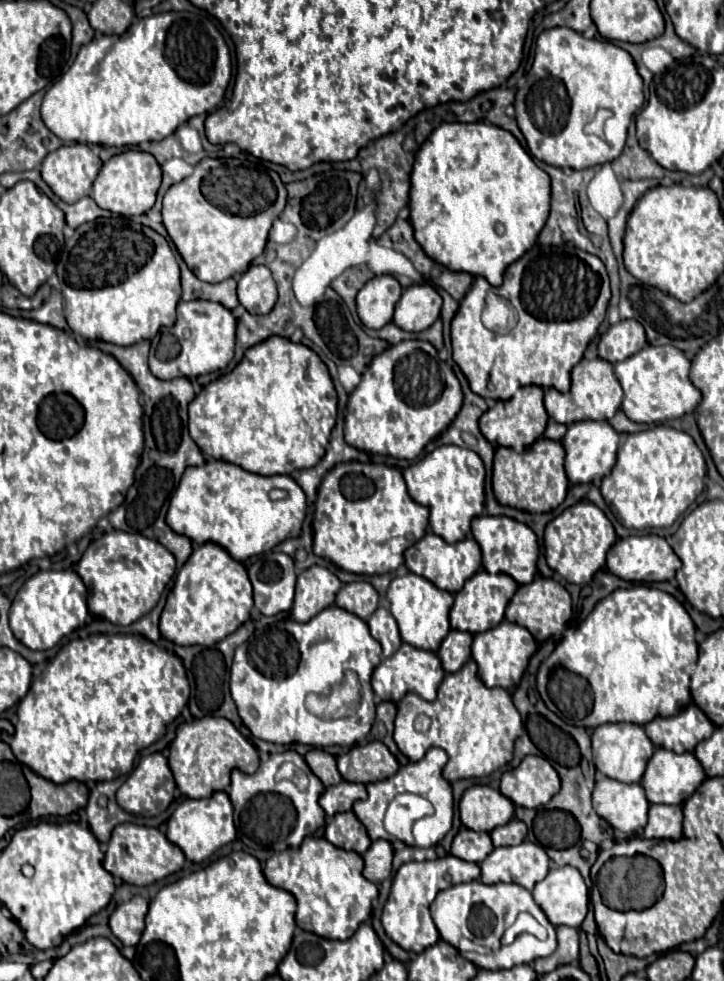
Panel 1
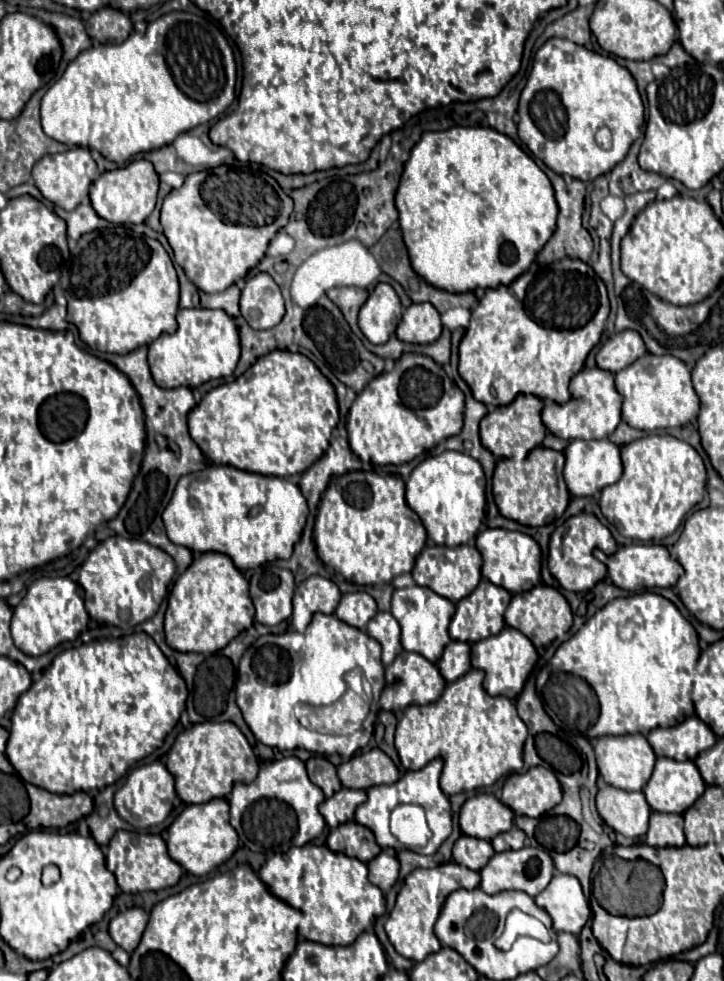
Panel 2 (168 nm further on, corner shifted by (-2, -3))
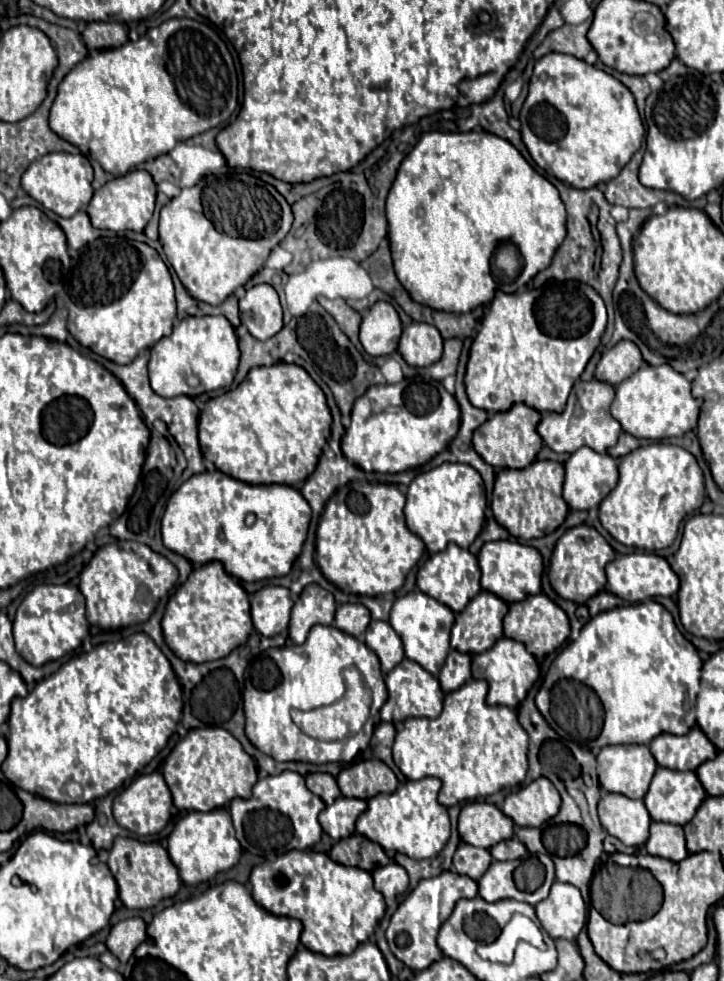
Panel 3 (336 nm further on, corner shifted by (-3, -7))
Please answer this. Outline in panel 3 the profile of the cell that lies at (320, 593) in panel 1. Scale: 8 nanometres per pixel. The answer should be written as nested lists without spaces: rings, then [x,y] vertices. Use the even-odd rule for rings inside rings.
[[[309,584],[303,588],[291,610],[289,636],[295,644],[303,644],[311,626],[315,624],[333,624],[335,618],[335,598],[329,590],[319,584]]]

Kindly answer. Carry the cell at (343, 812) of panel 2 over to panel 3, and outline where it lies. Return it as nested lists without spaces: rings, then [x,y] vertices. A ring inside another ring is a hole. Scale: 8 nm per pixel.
[[[339,796],[331,806],[327,806],[319,814],[319,824],[333,840],[347,838],[355,832],[355,820],[365,808],[367,808],[365,800]]]

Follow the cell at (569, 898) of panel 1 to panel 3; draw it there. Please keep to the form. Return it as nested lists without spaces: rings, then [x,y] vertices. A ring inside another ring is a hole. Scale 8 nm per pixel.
[[[555,880],[551,894],[541,900],[535,910],[543,930],[555,940],[565,938],[575,942],[587,924],[587,906],[581,898],[579,888],[559,880]]]

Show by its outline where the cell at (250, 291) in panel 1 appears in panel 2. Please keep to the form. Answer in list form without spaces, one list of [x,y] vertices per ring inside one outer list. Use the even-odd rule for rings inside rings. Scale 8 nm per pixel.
[[[270,274],[250,278],[240,294],[240,312],[254,330],[268,330],[284,316],[284,298]]]

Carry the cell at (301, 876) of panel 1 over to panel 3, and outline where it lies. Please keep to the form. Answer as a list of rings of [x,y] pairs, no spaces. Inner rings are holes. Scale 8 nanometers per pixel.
[[[291,850],[255,866],[249,880],[255,902],[271,914],[301,920],[301,944],[325,956],[351,954],[361,942],[371,938],[385,914],[383,894],[373,888],[371,874],[361,868],[337,864],[327,854]]]

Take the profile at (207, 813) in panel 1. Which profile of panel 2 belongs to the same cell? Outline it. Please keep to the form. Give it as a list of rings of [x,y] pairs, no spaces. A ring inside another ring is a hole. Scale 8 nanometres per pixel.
[[[216,798],[204,804],[186,806],[184,812],[168,828],[166,844],[172,860],[176,860],[186,872],[194,876],[206,876],[210,870],[226,862],[238,848],[238,834],[230,826],[228,802],[224,798]]]

